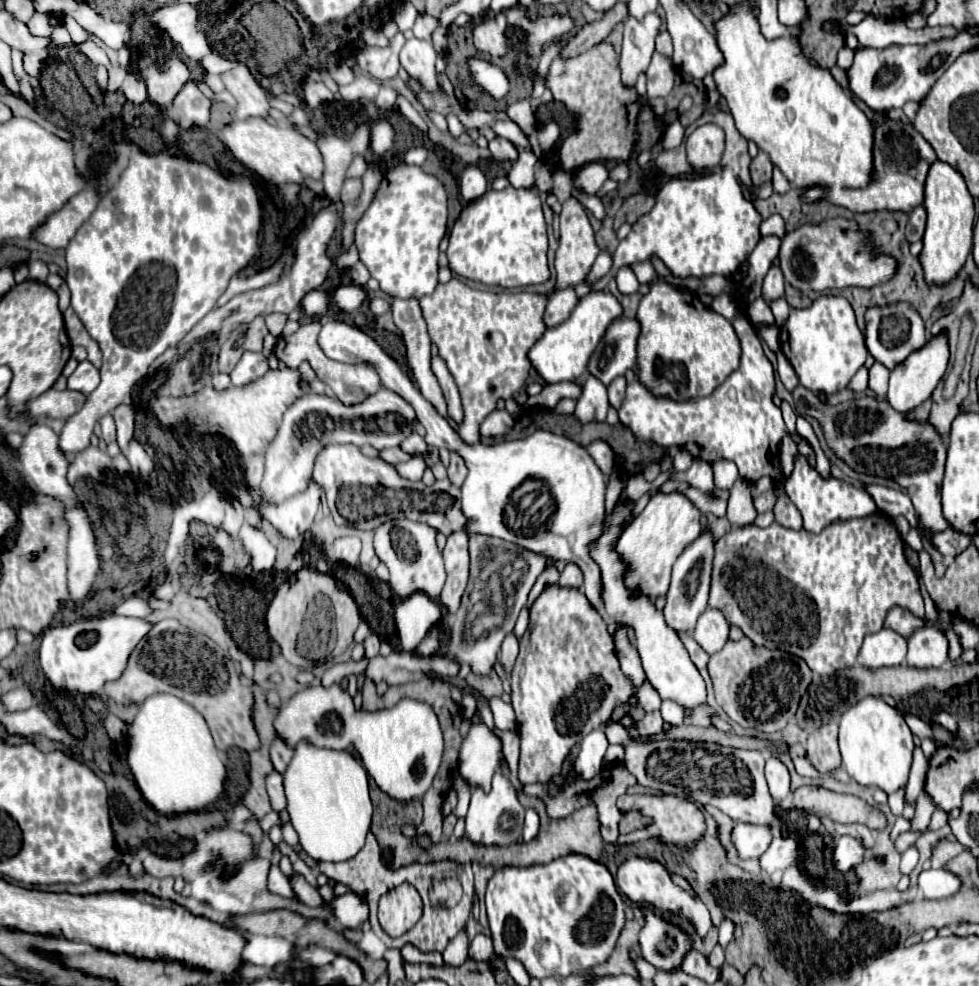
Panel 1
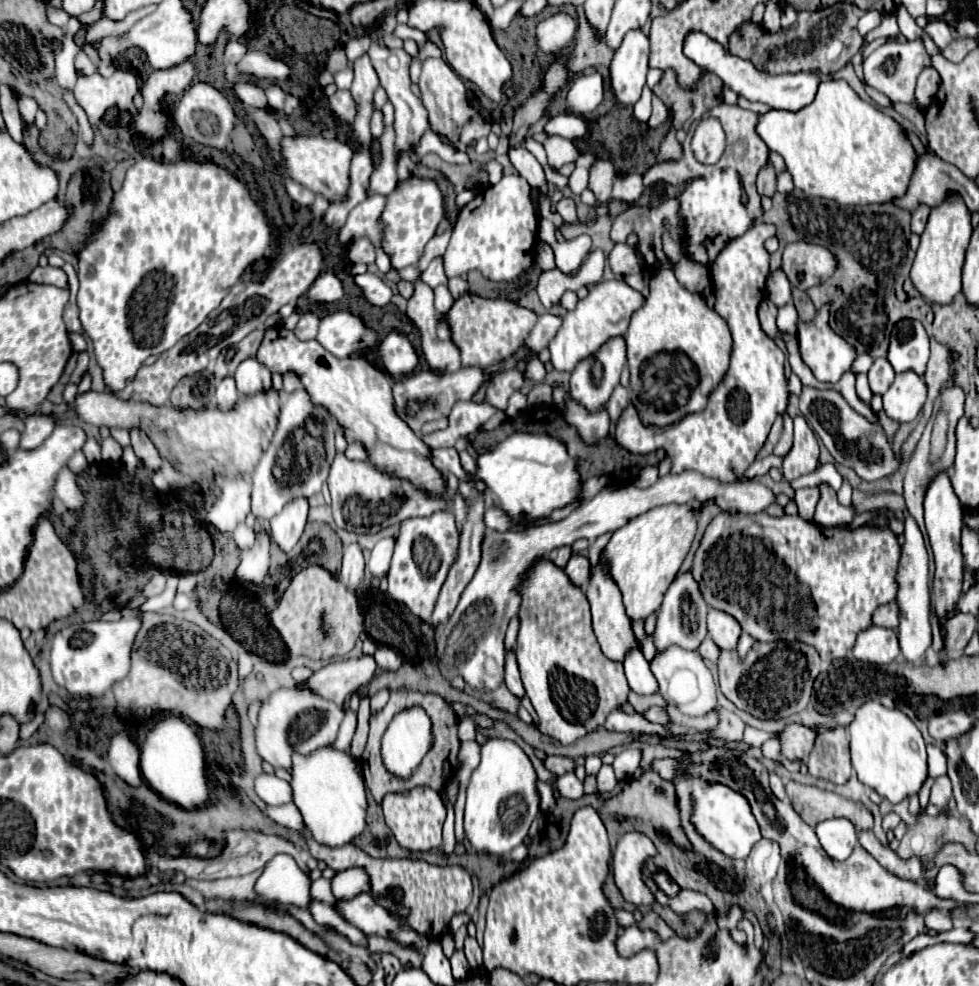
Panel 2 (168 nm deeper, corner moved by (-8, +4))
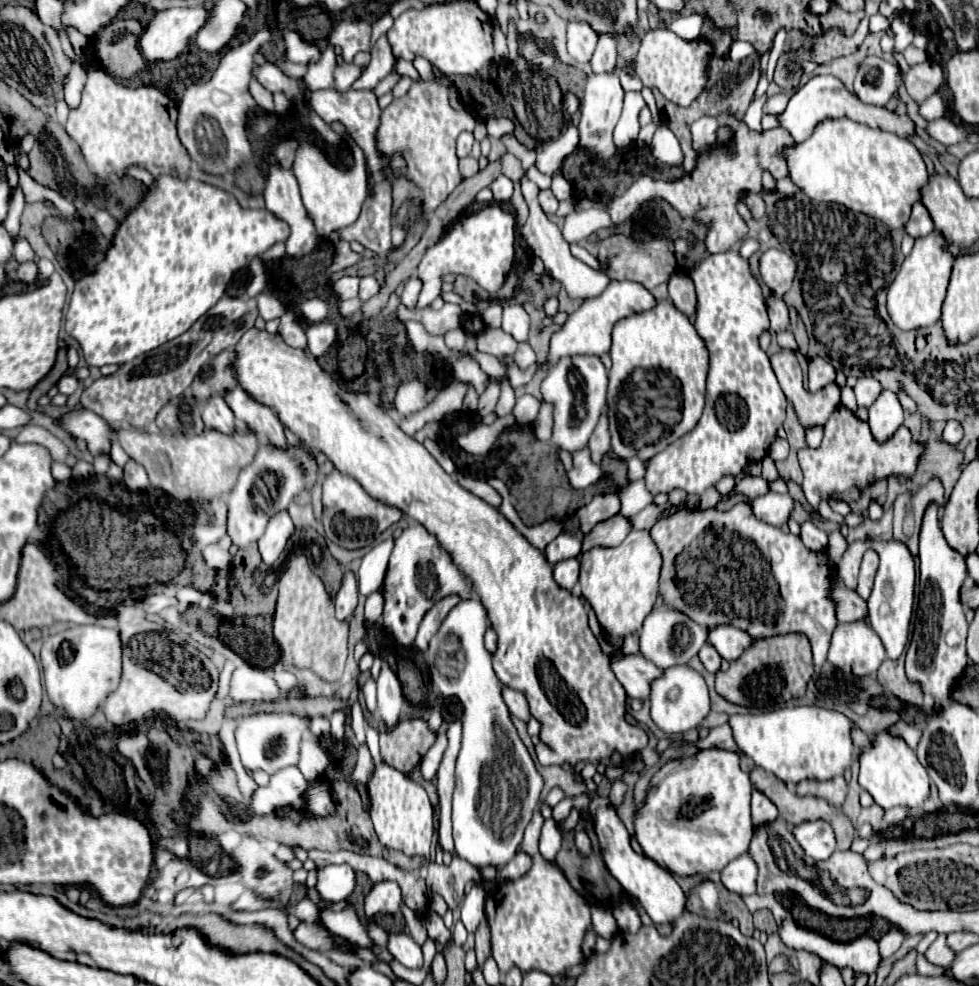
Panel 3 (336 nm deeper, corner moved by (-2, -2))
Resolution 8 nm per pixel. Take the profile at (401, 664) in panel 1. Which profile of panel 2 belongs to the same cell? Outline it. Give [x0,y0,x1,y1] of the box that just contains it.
[305,654,377,704]

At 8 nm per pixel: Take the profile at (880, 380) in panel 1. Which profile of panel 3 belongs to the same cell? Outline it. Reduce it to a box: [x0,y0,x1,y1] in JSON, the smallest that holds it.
[853,376,883,408]

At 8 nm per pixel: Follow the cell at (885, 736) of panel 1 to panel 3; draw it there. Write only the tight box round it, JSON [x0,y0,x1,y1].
[859,730,929,810]

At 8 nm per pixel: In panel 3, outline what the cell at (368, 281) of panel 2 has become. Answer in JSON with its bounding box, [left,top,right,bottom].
[359,276,379,300]

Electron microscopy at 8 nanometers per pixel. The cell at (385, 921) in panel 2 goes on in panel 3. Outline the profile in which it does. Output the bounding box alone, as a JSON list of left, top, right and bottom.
[389,932,423,968]

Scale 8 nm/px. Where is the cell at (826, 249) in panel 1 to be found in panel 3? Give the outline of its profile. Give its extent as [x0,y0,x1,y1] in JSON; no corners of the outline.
[759,248,795,296]

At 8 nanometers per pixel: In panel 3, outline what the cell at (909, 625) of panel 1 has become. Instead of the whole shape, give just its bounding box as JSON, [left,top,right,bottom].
[829,572,867,622]

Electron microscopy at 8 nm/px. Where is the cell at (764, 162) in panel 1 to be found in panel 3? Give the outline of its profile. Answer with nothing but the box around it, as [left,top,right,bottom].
[745,192,765,220]

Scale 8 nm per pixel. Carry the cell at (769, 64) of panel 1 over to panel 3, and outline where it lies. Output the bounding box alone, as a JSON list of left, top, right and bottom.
[785,118,929,228]

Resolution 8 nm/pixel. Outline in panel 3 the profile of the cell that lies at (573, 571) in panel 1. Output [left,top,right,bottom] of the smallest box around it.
[553,558,579,590]

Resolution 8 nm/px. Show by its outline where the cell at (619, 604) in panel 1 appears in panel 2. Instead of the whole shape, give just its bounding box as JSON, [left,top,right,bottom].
[651,646,717,716]

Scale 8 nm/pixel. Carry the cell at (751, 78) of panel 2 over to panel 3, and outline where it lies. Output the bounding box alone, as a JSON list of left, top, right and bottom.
[779,76,915,142]

